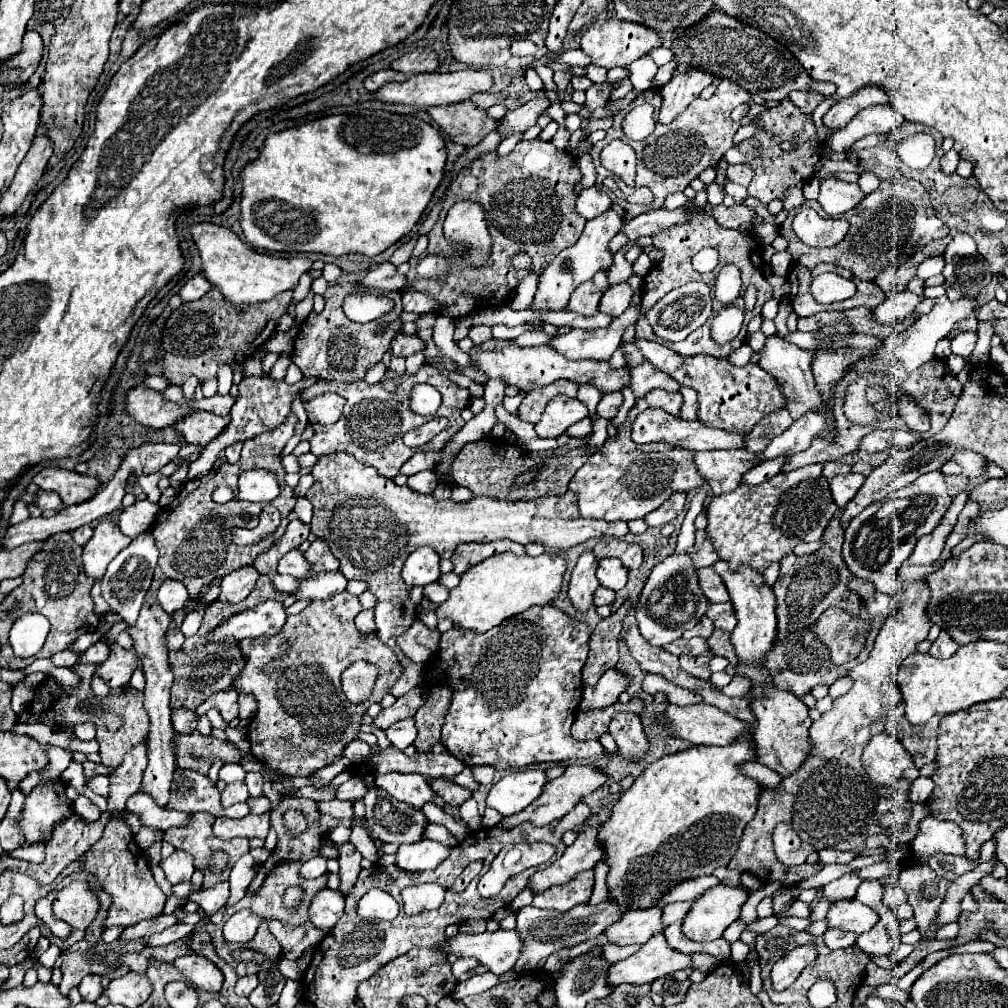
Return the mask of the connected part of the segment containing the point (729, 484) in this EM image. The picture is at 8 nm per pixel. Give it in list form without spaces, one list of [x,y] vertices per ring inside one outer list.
[[[718,450],[718,452],[694,452],[694,464],[698,472],[710,484],[710,496],[722,496],[732,492],[742,474],[756,464],[756,454],[748,450]]]

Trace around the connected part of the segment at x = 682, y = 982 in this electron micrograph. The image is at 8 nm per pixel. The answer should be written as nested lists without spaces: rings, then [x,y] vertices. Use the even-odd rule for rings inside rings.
[[[680,970],[672,976],[654,980],[652,982],[652,992],[658,992],[664,998],[664,1006],[672,1006],[672,1004],[678,1004],[684,998],[688,986],[690,986],[688,970]]]

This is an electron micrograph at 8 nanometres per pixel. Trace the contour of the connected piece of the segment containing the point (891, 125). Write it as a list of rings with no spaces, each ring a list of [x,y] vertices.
[[[882,104],[882,106],[870,106],[864,108],[862,114],[854,116],[854,120],[850,120],[850,124],[846,128],[842,128],[838,134],[832,134],[828,140],[828,146],[834,152],[848,152],[852,142],[856,142],[862,136],[868,134],[888,134],[890,130],[902,126],[904,118],[894,112],[894,108],[890,108],[890,104]]]

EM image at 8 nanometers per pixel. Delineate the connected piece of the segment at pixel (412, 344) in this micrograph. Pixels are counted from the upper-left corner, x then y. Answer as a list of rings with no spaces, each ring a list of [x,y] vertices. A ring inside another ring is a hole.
[[[400,332],[392,338],[392,354],[394,356],[410,356],[418,350],[424,348],[424,342],[420,340],[420,336],[416,334],[406,334],[406,332]]]

